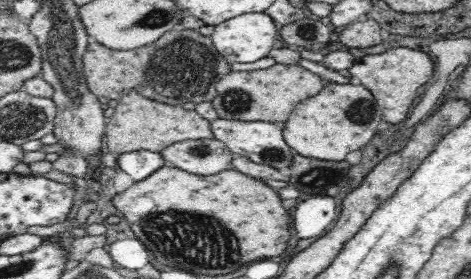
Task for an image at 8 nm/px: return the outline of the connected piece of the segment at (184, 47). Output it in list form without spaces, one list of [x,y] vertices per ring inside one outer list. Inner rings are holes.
[[[179,27],[131,52],[111,50],[91,41],[82,61],[86,84],[97,97],[118,101],[125,91],[135,90],[148,99],[180,107],[183,104],[212,102],[217,95],[219,80],[232,71],[210,37]]]

